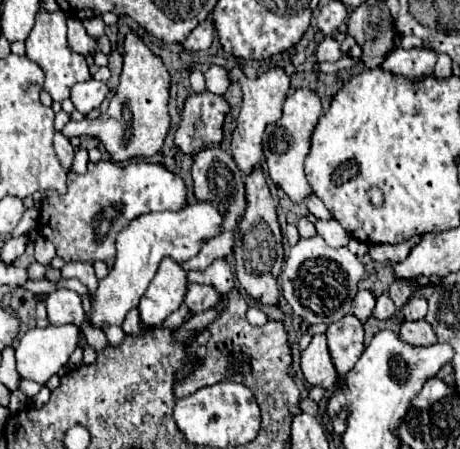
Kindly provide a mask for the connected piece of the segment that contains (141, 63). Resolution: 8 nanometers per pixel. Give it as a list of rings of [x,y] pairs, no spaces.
[[[127,34],[121,84],[115,90],[115,96],[111,98],[107,112],[97,116],[95,120],[89,120],[89,118],[83,118],[81,122],[69,120],[63,128],[63,134],[67,138],[73,138],[73,136],[99,138],[99,142],[105,146],[105,150],[111,154],[115,162],[155,156],[161,150],[169,130],[167,98],[169,98],[169,72],[163,66],[161,58],[155,56],[139,36]]]

